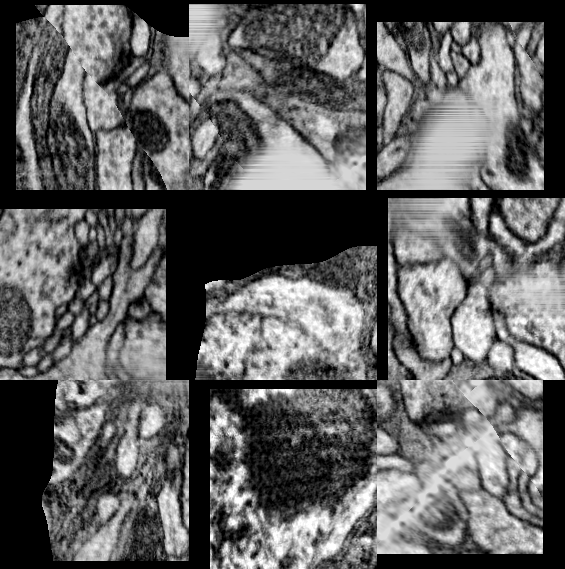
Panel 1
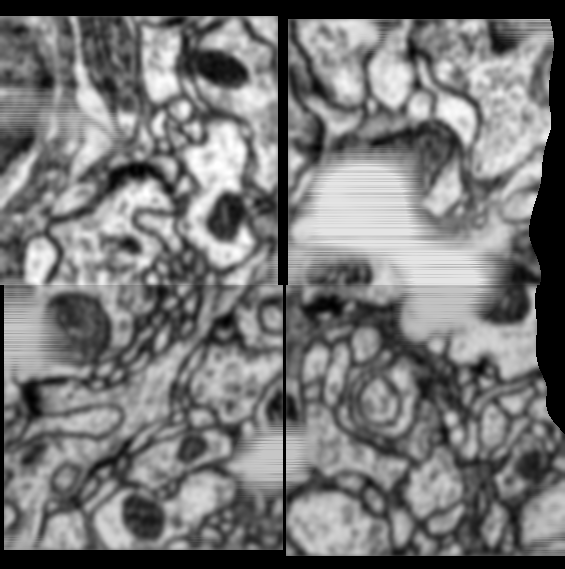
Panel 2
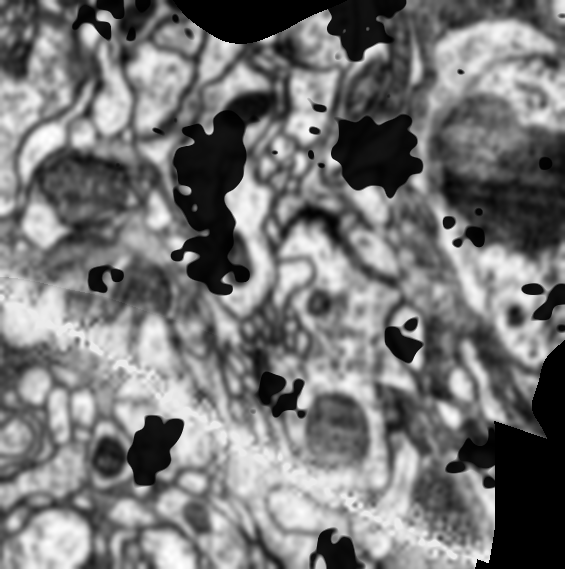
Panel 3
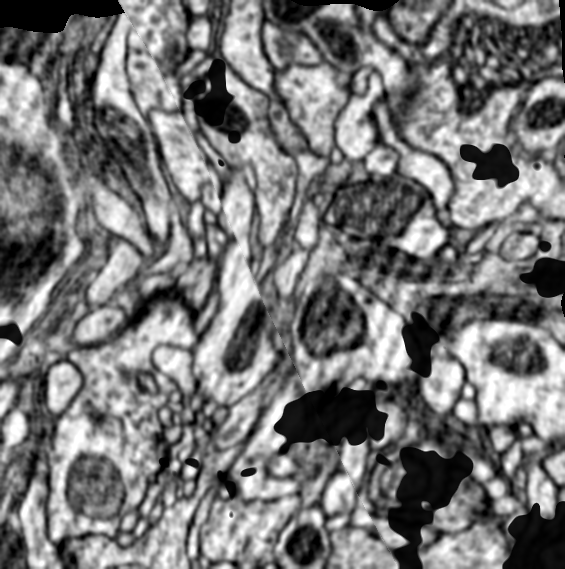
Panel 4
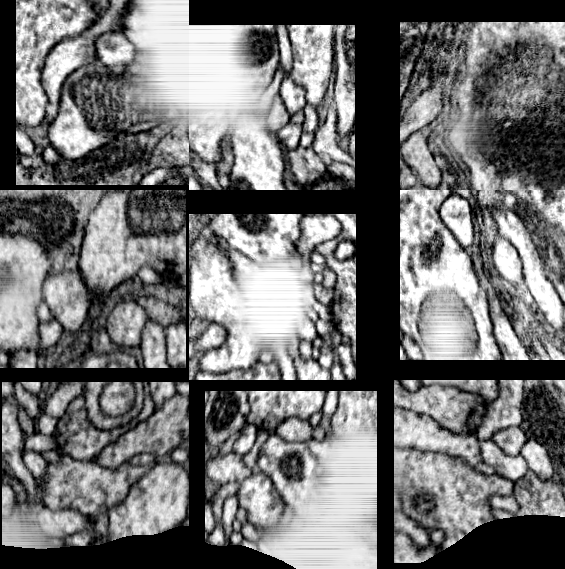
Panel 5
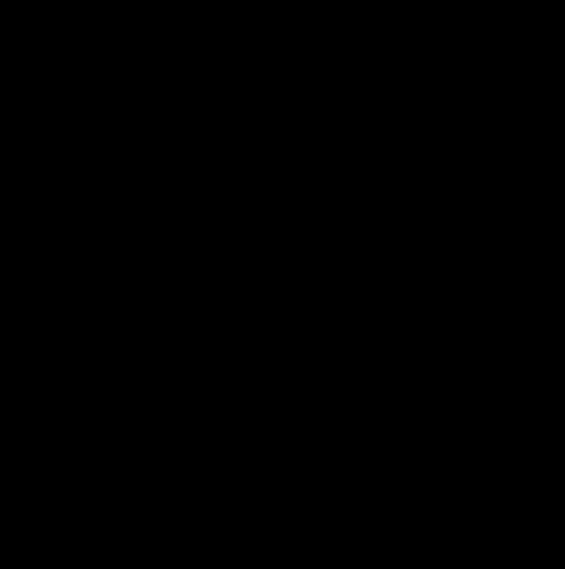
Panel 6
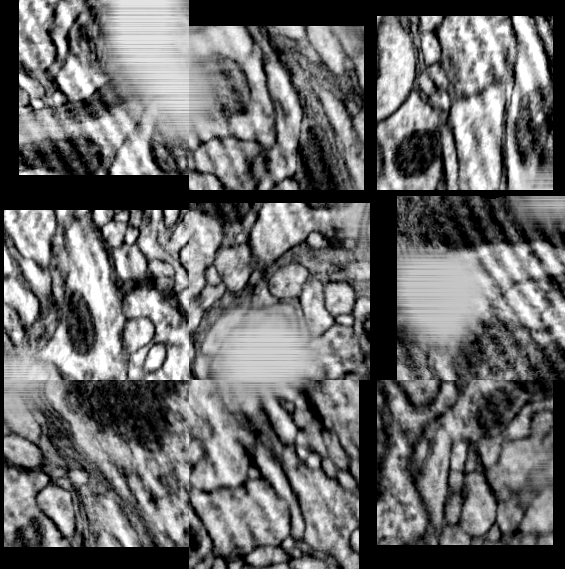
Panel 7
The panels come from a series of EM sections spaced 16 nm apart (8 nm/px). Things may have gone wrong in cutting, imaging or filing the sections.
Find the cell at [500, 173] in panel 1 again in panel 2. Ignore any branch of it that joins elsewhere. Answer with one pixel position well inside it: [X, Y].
[215, 229]

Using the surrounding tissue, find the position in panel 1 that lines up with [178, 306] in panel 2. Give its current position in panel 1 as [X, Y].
[94, 292]

